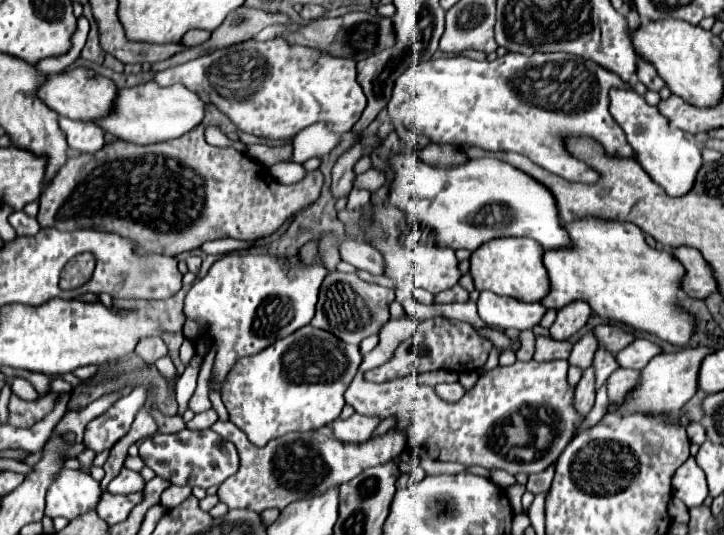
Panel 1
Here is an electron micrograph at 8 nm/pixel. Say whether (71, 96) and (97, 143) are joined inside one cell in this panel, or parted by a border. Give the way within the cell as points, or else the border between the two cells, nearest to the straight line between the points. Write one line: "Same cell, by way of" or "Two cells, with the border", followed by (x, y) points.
Two cells, with the border (60, 116), (66, 116), (67, 118), (73, 120), (86, 120), (86, 123), (95, 122)

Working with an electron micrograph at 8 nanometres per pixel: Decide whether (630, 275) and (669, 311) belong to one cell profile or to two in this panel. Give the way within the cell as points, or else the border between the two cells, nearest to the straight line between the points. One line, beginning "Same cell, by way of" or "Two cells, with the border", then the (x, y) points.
Same cell, by way of (645, 299)

